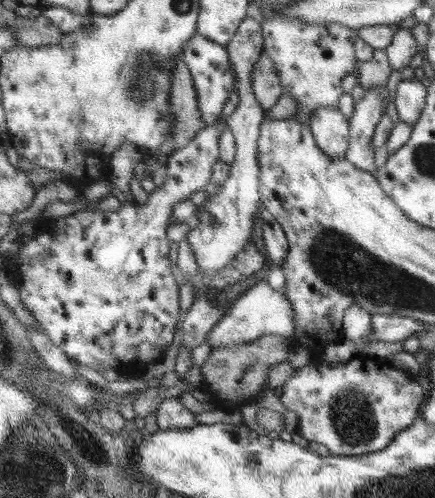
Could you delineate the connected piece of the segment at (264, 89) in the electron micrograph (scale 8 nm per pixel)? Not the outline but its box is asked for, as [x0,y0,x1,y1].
[251,54,281,110]

